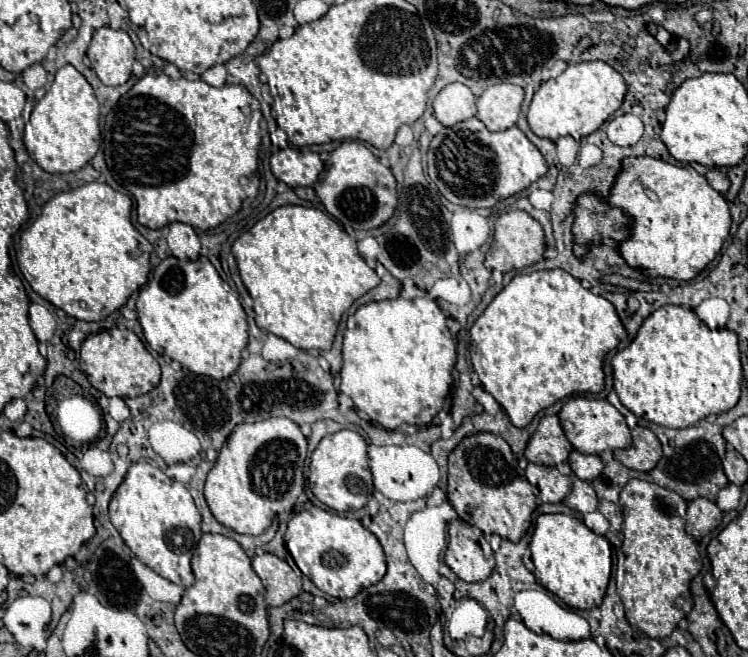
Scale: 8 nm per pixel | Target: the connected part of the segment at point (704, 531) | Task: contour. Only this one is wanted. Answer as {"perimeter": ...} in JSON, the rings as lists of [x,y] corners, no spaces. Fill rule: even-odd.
{"perimeter":[[[698,497],[690,501],[688,513],[686,513],[686,531],[692,537],[708,535],[720,525],[720,521],[722,521],[722,511],[714,501],[706,497]]]}

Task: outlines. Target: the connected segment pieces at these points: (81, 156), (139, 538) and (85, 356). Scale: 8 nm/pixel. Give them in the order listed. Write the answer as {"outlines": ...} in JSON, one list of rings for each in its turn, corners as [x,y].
{"outlines":[[[[72,65],[58,69],[52,87],[32,109],[30,125],[36,139],[24,139],[28,155],[48,173],[82,169],[100,147],[100,105],[88,81]]],[[[136,461],[112,495],[108,515],[124,543],[144,565],[176,585],[190,587],[194,583],[190,559],[202,531],[200,513],[184,483],[168,477],[162,469],[146,461]]],[[[108,329],[94,335],[88,335],[82,343],[80,367],[88,377],[90,385],[104,393],[106,397],[138,397],[152,391],[160,383],[160,365],[148,353],[144,343],[128,329]]]]}

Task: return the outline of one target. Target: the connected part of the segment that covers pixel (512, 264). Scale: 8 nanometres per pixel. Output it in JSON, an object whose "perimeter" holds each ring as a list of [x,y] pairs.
{"perimeter":[[[508,211],[496,219],[496,231],[490,251],[486,253],[484,265],[488,269],[498,269],[502,273],[512,269],[522,269],[534,265],[542,259],[546,245],[544,245],[544,231],[538,221],[534,221],[526,211]]]}

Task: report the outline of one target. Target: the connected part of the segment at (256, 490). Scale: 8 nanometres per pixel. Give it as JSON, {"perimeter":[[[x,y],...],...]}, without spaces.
{"perimeter":[[[270,417],[260,423],[236,425],[232,435],[220,449],[218,459],[210,469],[204,485],[204,497],[212,515],[220,525],[232,529],[234,533],[262,535],[280,513],[294,507],[298,493],[302,493],[304,459],[306,459],[306,437],[302,435],[302,431],[294,421],[288,421],[286,417]]]}

